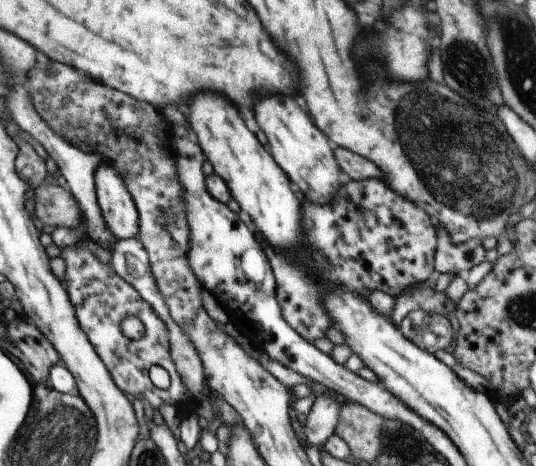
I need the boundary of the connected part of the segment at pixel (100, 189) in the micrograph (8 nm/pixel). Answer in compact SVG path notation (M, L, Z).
M101 162L95 180L98 203L108 231L114 239L132 239L139 233L139 216L123 181L107 162Z

